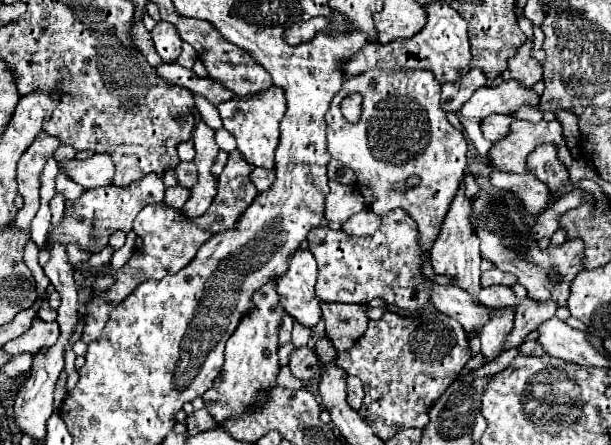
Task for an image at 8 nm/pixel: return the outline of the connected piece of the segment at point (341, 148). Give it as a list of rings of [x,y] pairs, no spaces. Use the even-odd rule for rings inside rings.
[[[367,71],[365,75],[361,75],[361,79],[349,79],[341,85],[341,91],[335,95],[325,115],[327,149],[331,157],[355,171],[357,189],[361,191],[361,195],[367,201],[367,207],[375,215],[387,215],[397,207],[409,213],[409,217],[419,227],[419,245],[423,253],[431,251],[437,233],[441,231],[441,223],[449,211],[449,205],[459,191],[461,175],[465,173],[467,167],[467,157],[465,157],[467,139],[445,119],[445,111],[441,109],[439,95],[441,95],[441,85],[437,83],[437,79],[433,79],[433,75],[429,75],[429,71]],[[349,93],[363,95],[363,111],[357,123],[345,121],[339,109],[339,103]],[[409,175],[417,175],[421,179],[419,185],[405,193],[393,191],[393,185],[397,181],[405,181]]]

